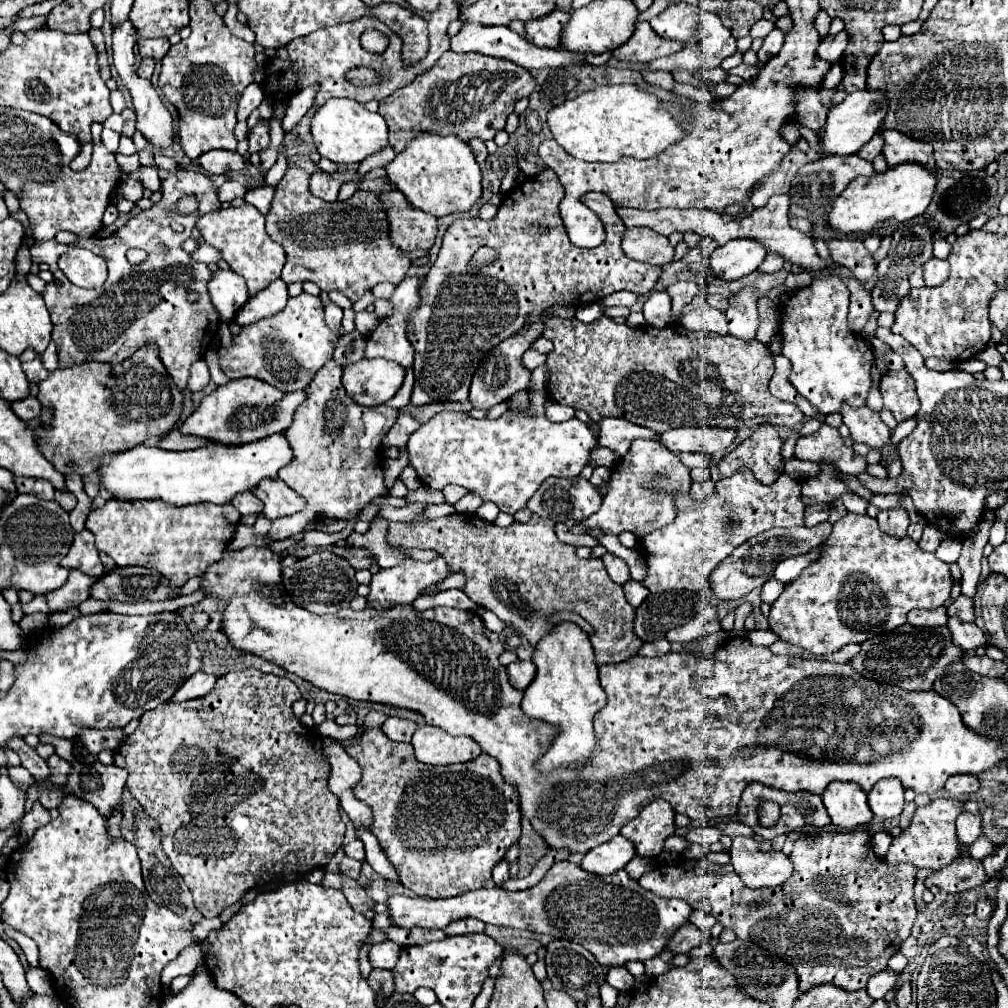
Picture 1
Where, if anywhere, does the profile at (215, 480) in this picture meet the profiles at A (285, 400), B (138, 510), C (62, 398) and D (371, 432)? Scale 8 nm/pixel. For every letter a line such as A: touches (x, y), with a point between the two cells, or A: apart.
A: touches (247, 442)
B: touches (169, 504)
C: touches (119, 451)
D: touches (292, 453)

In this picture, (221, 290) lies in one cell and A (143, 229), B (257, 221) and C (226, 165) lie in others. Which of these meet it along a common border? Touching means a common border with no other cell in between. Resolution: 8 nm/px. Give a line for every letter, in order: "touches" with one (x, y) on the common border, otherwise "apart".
A: touches (211, 299)
B: touches (244, 279)
C: apart

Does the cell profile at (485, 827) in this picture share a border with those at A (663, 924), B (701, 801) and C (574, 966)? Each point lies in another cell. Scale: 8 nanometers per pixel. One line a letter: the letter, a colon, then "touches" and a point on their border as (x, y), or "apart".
A: touches (453, 896)
B: touches (505, 779)
C: apart

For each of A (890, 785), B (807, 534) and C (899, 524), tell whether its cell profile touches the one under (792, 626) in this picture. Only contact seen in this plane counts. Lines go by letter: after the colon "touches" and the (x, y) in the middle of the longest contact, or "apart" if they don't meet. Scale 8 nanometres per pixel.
A: apart
B: touches (828, 536)
C: touches (886, 532)

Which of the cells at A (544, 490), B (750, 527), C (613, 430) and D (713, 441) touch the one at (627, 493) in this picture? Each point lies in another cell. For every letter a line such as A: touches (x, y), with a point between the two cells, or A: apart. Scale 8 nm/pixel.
A: touches (594, 512)
B: touches (674, 515)
C: touches (639, 438)
D: touches (666, 446)

